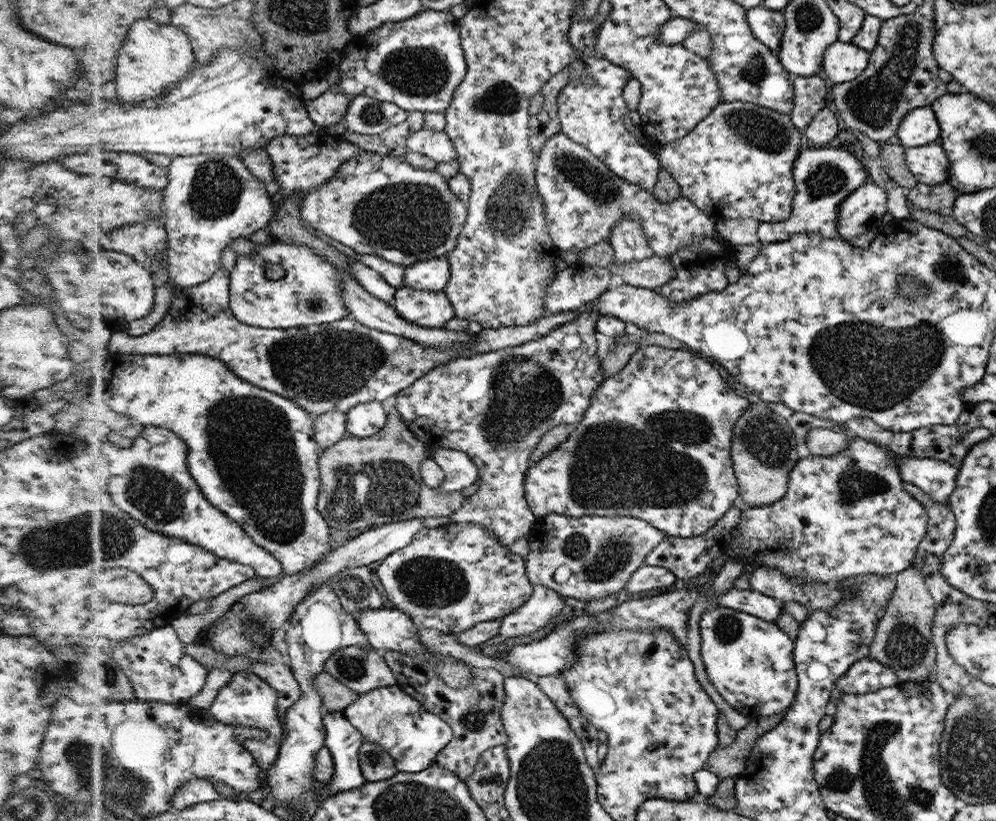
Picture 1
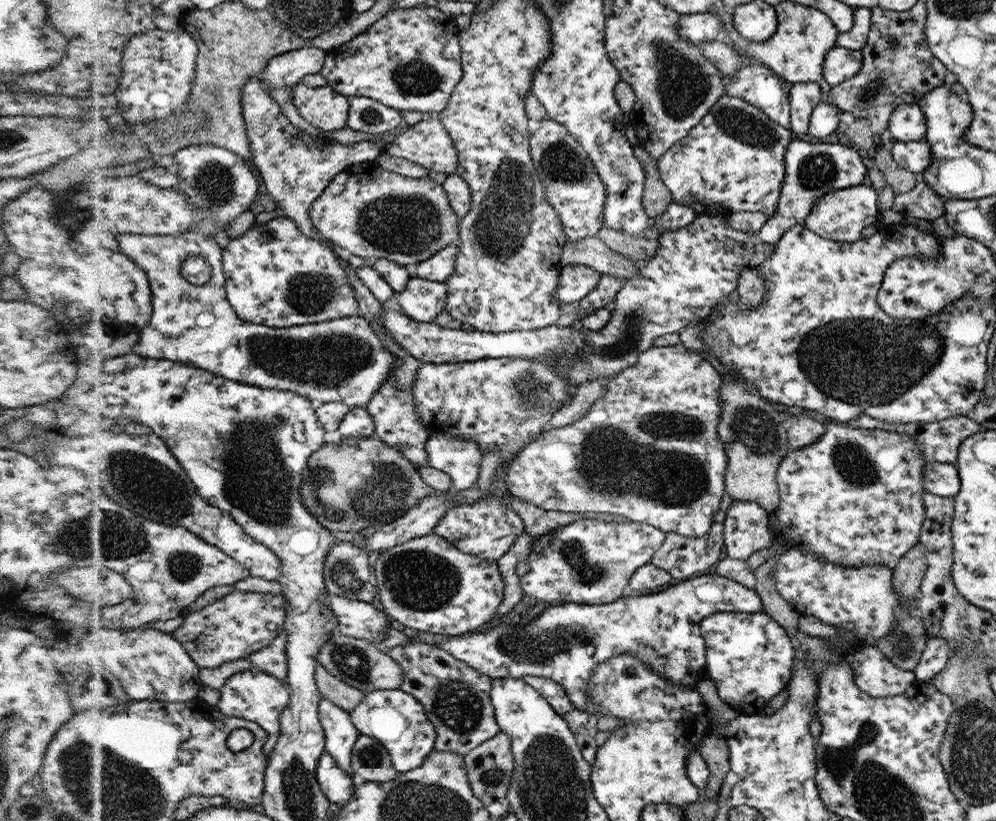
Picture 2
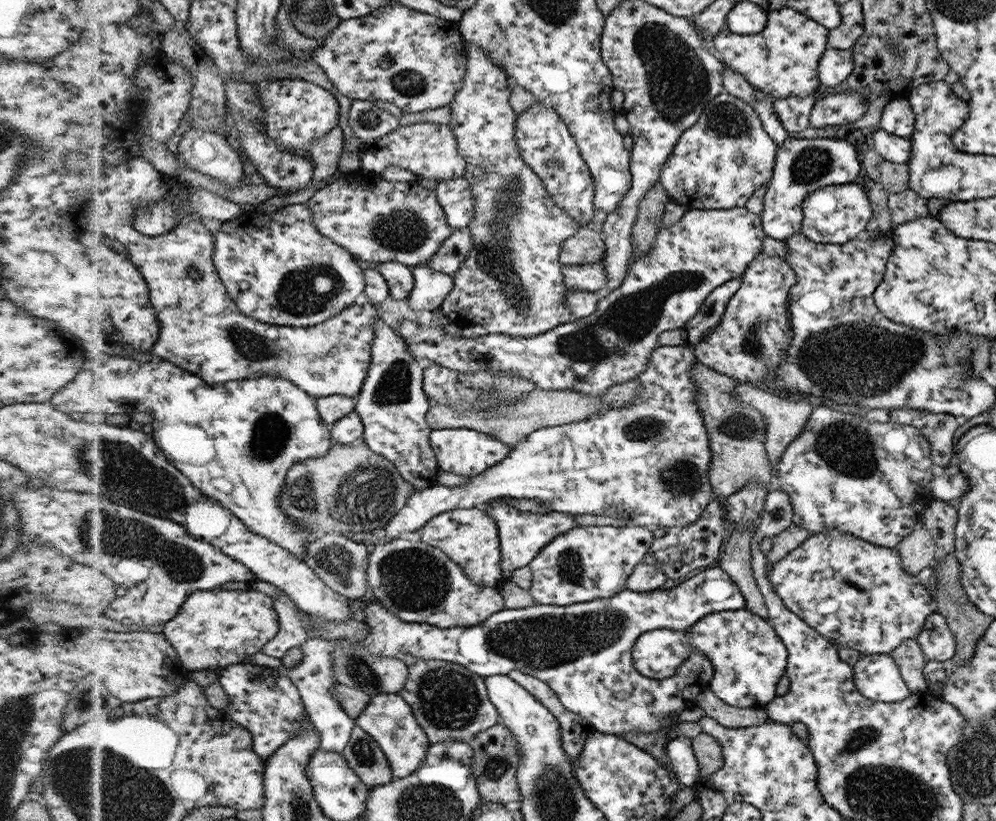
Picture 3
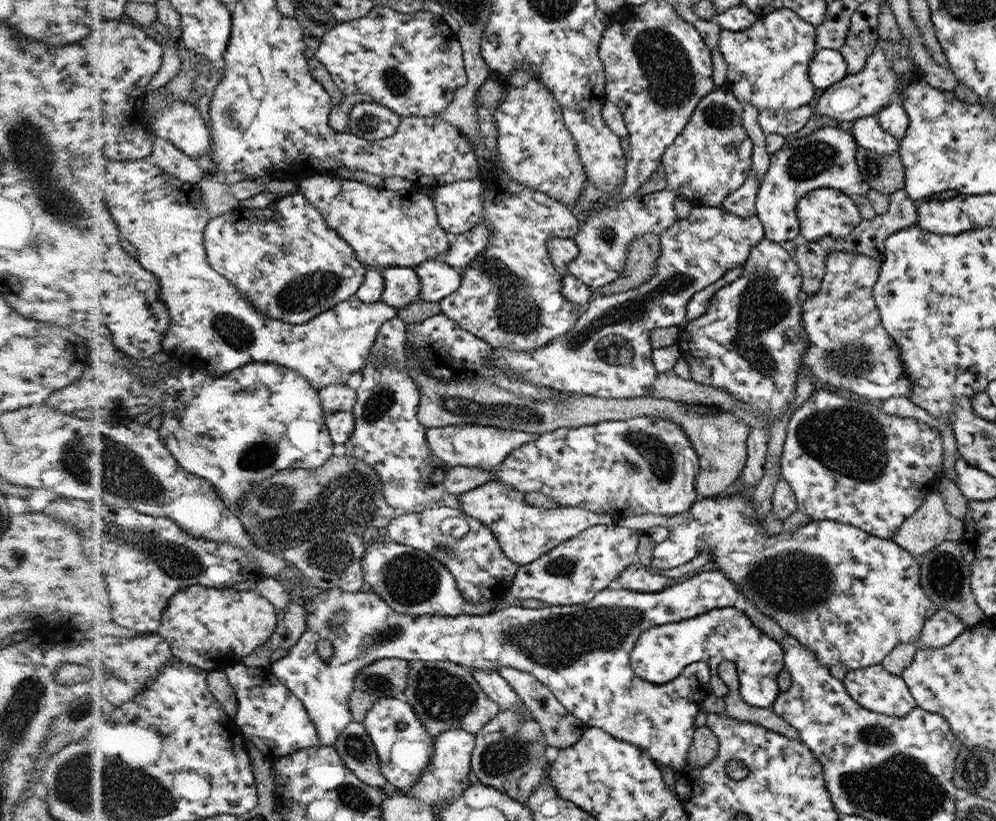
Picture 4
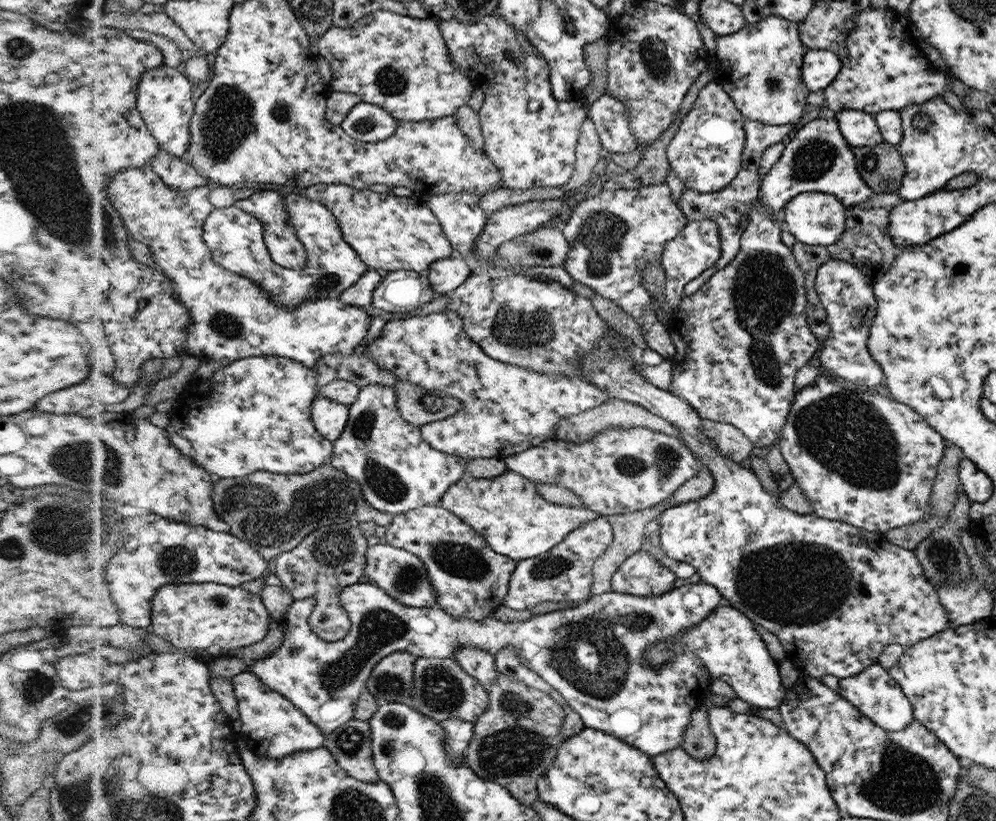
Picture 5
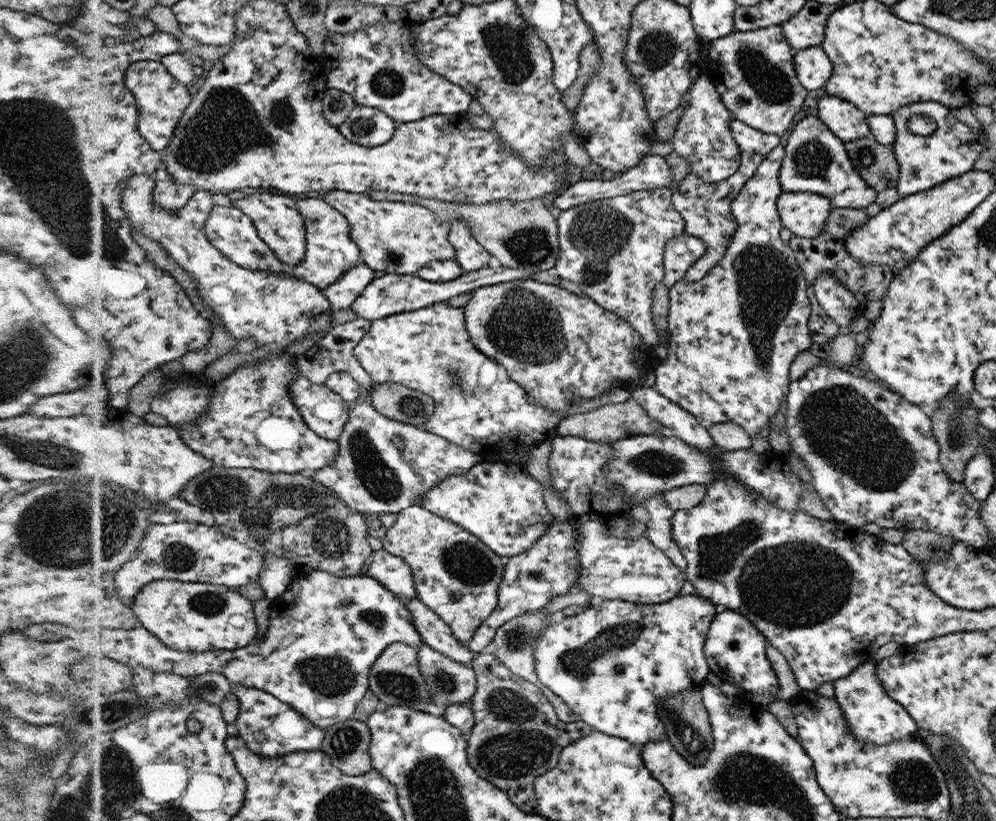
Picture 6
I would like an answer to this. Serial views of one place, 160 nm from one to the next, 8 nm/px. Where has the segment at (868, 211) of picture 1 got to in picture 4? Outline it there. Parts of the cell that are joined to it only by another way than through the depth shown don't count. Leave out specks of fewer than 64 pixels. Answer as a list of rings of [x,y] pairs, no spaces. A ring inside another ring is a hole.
[[[822,188],[807,192],[798,202],[798,216],[800,222],[799,234],[802,234],[806,240],[813,244],[822,240],[845,239],[862,222],[854,200],[847,193],[834,188]]]

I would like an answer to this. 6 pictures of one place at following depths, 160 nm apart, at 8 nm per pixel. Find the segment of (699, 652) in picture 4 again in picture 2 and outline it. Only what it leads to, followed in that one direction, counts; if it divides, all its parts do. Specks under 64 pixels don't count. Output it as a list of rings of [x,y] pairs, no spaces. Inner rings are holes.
[[[718,612],[698,626],[707,647],[708,677],[714,681],[718,697],[738,714],[756,716],[767,712],[770,700],[790,684],[796,662],[795,641],[775,618],[766,612]]]

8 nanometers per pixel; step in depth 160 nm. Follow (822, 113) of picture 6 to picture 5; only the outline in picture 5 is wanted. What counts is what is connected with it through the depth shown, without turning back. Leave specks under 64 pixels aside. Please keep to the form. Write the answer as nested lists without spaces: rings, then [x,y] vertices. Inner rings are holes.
[[[854,109],[840,111],[835,114],[843,135],[853,146],[874,146],[884,142],[878,125],[871,114]]]

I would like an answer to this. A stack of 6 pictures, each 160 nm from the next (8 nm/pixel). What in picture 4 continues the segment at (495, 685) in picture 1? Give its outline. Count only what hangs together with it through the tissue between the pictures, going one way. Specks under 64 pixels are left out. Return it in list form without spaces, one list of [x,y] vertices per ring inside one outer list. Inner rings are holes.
[[[418,660],[409,661],[409,664],[410,675],[404,691],[406,702],[413,706],[434,738],[453,728],[475,734],[501,711],[499,705],[480,688],[474,674],[467,667],[450,661]]]

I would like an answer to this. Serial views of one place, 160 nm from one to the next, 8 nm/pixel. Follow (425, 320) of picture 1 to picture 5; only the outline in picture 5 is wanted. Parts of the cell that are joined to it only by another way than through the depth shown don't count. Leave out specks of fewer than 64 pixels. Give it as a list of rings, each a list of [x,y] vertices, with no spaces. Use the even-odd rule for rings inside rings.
[[[448,257],[431,264],[427,279],[438,295],[448,294],[464,283],[470,274],[470,268],[462,259]]]

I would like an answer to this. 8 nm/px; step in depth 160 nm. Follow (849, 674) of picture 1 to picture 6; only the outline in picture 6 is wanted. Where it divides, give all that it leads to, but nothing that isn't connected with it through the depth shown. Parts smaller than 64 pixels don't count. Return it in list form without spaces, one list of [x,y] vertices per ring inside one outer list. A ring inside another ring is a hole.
[[[866,661],[856,667],[843,679],[833,680],[834,698],[843,709],[843,716],[849,724],[849,732],[860,742],[870,744],[890,744],[901,738],[908,738],[918,730],[918,725],[910,713],[898,702],[888,697],[875,673],[874,661]]]

